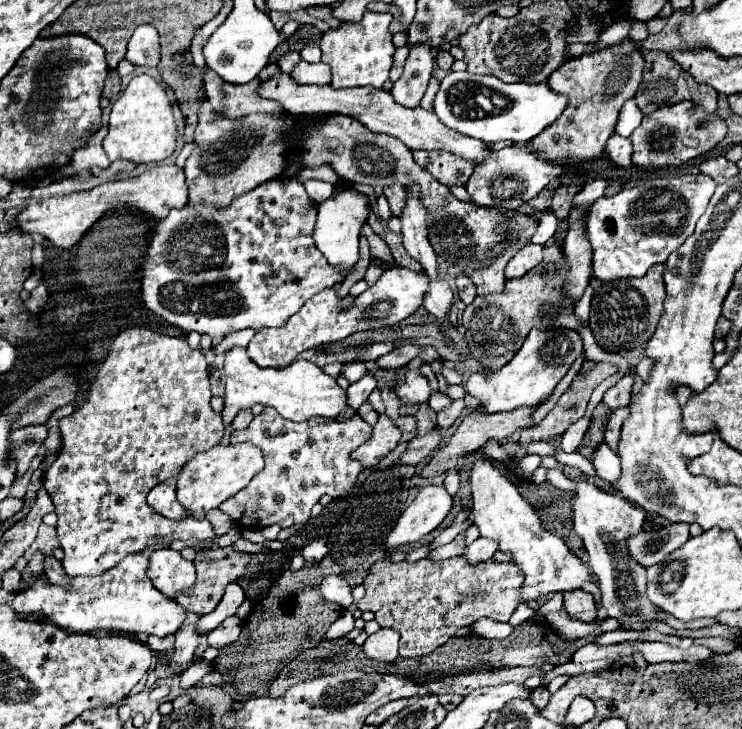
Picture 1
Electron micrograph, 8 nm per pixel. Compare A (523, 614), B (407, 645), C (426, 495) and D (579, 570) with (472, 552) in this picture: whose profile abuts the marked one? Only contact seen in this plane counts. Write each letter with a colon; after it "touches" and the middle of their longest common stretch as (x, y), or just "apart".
A: apart
B: touches (474, 563)
C: apart
D: touches (492, 540)

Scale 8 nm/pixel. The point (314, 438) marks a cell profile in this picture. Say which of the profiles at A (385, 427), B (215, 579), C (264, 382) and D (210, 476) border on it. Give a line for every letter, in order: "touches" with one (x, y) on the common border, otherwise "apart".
A: touches (358, 447)
B: apart
C: touches (298, 421)
D: touches (255, 474)

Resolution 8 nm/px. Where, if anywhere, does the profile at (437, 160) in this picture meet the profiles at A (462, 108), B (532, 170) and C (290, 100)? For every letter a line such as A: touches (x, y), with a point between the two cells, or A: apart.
A: apart
B: touches (469, 176)
C: touches (448, 152)

